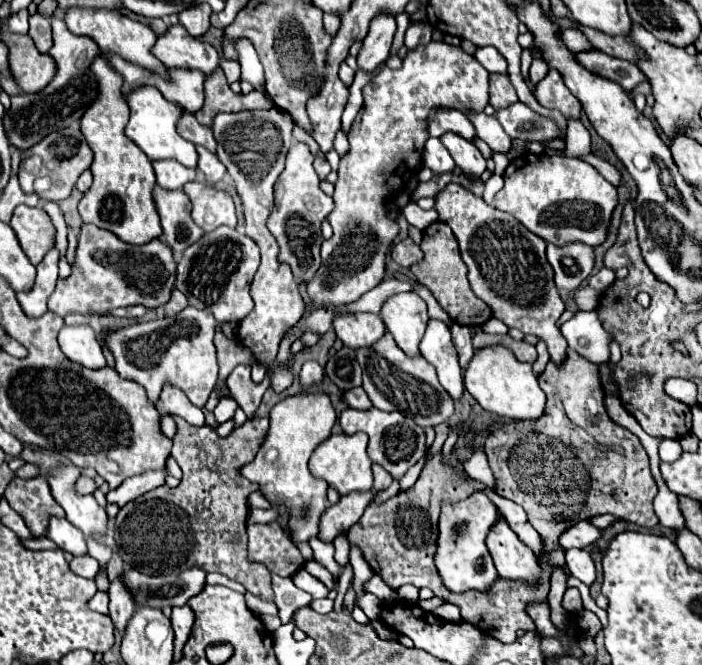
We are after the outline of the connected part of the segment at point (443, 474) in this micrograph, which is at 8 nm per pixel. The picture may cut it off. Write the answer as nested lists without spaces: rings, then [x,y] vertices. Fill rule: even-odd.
[[[440,452],[435,453],[427,461],[421,471],[421,477],[411,489],[387,499],[381,505],[371,503],[365,509],[363,517],[349,529],[347,539],[363,551],[365,561],[377,575],[383,577],[387,585],[401,587],[405,583],[411,583],[415,587],[429,587],[433,593],[435,585],[443,585],[433,559],[437,551],[437,519],[441,501],[459,501],[475,491],[487,489],[485,483],[477,479],[467,479],[457,469],[451,468],[443,463],[443,455]]]

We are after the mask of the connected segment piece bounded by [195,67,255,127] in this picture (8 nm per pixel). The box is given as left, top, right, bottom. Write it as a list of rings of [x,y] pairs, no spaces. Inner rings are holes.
[[[219,67],[205,81],[205,103],[195,113],[195,117],[201,125],[211,127],[211,121],[217,113],[237,113],[243,109],[253,109],[255,107],[253,99],[255,97],[251,97],[251,95],[235,95],[229,89],[223,69]]]

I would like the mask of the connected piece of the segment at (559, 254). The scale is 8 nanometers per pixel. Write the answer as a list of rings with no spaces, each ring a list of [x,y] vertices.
[[[547,245],[547,261],[555,271],[555,285],[559,293],[567,295],[591,275],[595,267],[595,253],[593,247],[587,245],[565,245],[563,249]]]

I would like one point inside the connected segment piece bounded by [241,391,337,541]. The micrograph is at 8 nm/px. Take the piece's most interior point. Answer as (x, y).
(300, 422)

